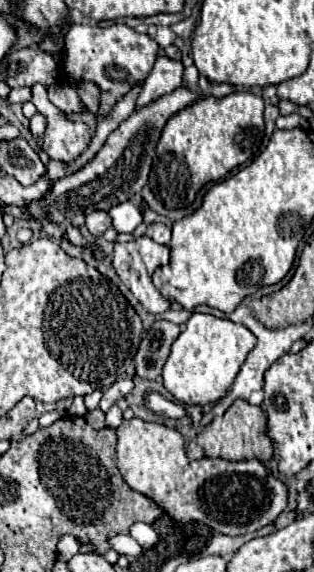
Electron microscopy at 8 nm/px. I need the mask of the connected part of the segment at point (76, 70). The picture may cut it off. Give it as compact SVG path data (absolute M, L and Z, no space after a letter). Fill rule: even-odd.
M73 25L65 35L65 57L59 67L59 79L73 79L77 83L91 81L101 89L101 115L107 115L111 107L139 81L143 81L157 59L159 45L149 37L141 35L127 25ZM115 65L115 67L109 67Z

